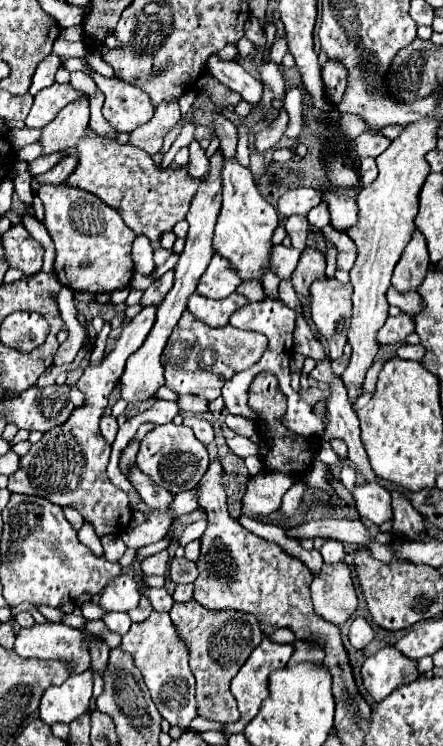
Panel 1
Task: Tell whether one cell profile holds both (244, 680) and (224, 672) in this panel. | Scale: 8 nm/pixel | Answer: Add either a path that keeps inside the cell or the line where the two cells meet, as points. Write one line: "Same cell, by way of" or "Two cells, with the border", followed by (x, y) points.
Two cells, with the border (239, 720), (241, 714), (238, 710), (236, 699), (232, 696), (230, 684), (232, 678), (236, 676), (239, 669), (246, 663), (250, 654), (260, 644)

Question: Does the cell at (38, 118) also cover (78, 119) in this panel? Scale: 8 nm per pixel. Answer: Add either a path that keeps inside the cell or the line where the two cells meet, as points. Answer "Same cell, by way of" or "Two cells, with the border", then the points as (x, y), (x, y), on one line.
Two cells, with the border (42, 129), (56, 118), (58, 112), (62, 111), (62, 108), (79, 100), (81, 97), (88, 98)

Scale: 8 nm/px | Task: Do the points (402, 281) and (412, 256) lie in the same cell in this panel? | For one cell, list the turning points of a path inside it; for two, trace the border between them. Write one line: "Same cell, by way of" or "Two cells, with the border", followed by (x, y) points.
Same cell, by way of (401, 269)

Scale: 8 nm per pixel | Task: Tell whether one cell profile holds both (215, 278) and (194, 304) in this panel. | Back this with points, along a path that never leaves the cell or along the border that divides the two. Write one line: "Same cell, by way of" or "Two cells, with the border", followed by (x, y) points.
Two cells, with the border (196, 293), (206, 298), (221, 300), (237, 291)

